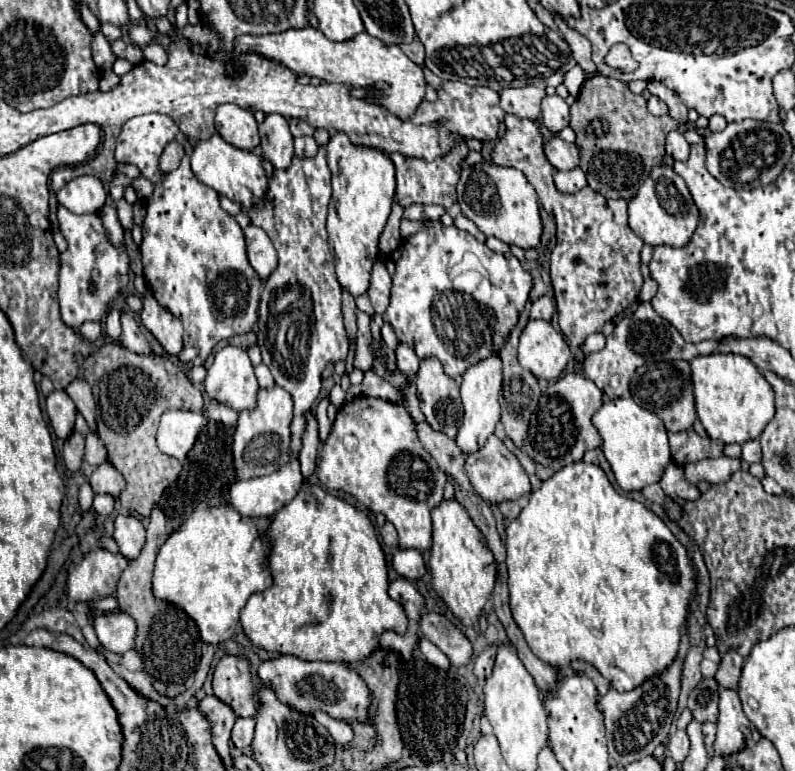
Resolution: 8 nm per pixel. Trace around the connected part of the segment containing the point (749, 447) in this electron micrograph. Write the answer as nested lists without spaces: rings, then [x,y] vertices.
[[[757,439],[755,441],[747,441],[743,445],[743,459],[747,463],[755,463],[755,461],[761,459],[761,447],[759,447],[759,441]]]

